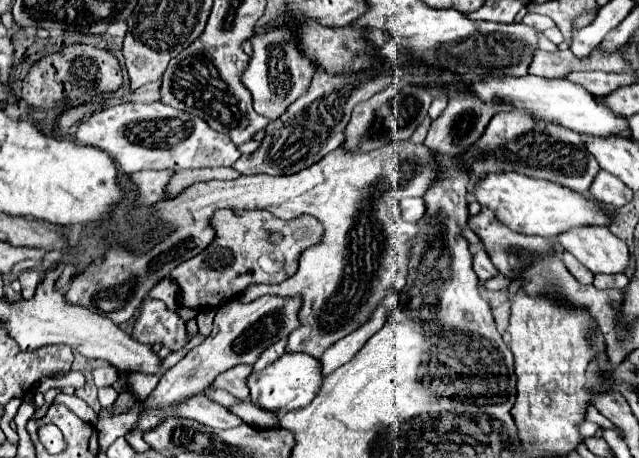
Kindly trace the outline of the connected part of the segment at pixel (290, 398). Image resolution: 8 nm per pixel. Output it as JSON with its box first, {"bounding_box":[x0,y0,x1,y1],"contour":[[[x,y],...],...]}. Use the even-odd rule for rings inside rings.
{"bounding_box":[248,352,322,412],"contour":[[[284,352],[276,362],[266,366],[262,372],[254,372],[248,376],[250,400],[252,404],[268,410],[268,412],[290,412],[310,404],[322,384],[320,362],[308,354],[288,354]]]}

